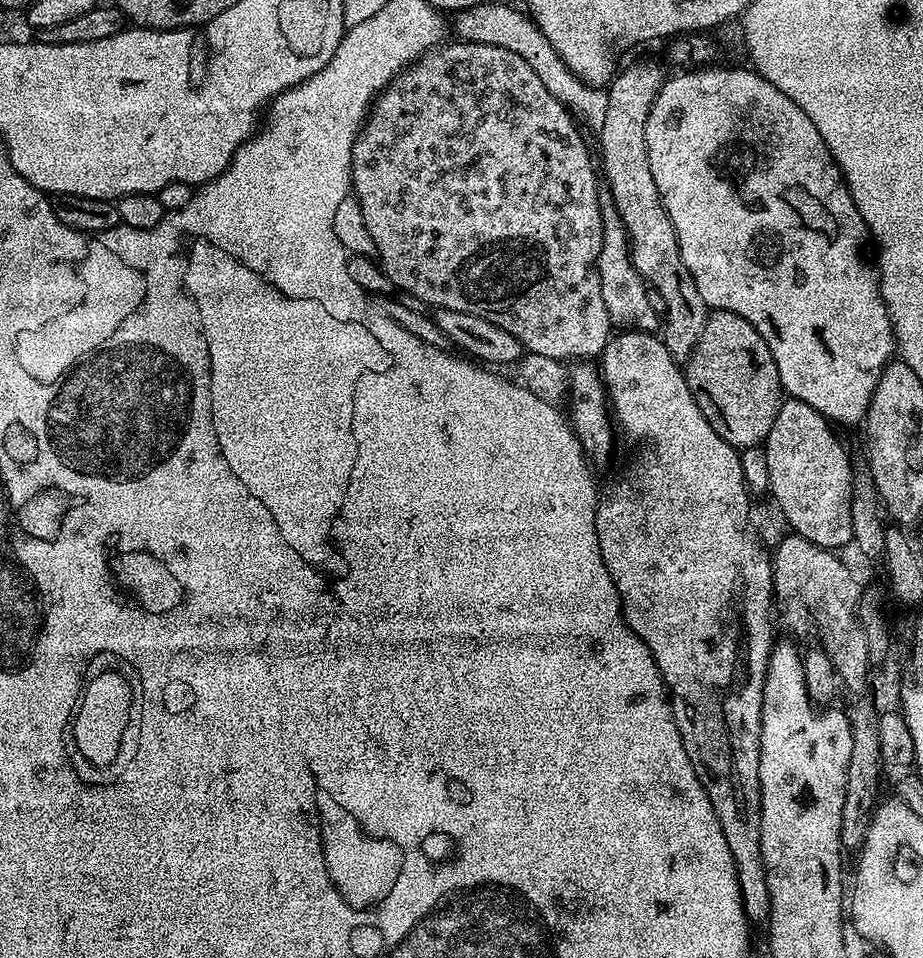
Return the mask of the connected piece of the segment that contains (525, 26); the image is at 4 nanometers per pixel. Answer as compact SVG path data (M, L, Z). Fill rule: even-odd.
M482 2L473 8L465 8L455 17L456 32L460 35L457 37L469 44L489 44L514 50L514 54L526 58L526 62L534 66L534 74L542 78L542 86L546 86L546 90L550 90L550 94L554 94L558 102L562 102L565 108L575 113L582 124L584 119L585 129L599 130L606 118L607 91L603 87L588 84L582 78L578 78L570 70L570 66L562 60L558 50L554 50L554 46L546 42L546 34L542 34L542 30L532 21L531 15L521 12L508 4L488 4L488 2Z

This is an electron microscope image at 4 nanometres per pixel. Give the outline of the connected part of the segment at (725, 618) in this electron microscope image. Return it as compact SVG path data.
M621 331L609 339L603 352L600 353L598 367L608 394L615 427L619 435L621 432L636 447L632 452L632 461L621 470L620 477L605 492L603 489L596 505L596 533L600 553L606 562L606 570L614 582L616 593L620 595L620 607L624 614L624 621L628 623L628 629L648 647L658 666L660 677L664 680L664 687L670 697L676 725L682 734L684 749L694 766L694 774L698 774L698 782L702 782L710 798L710 806L714 806L714 814L718 814L722 834L726 834L726 844L730 846L730 854L736 863L736 877L742 894L744 913L753 925L763 925L772 911L770 890L766 886L764 859L760 849L760 779L758 778L762 690L774 643L772 637L774 593L770 552L768 548L764 549L764 544L760 541L760 532L752 521L752 508L748 505L750 489L742 474L740 452L726 443L714 430L714 426L710 426L710 422L706 422L706 414L698 410L698 402L694 402L694 394L690 394L690 386L684 377L683 367L670 354L670 350L666 350L663 339L650 332Z

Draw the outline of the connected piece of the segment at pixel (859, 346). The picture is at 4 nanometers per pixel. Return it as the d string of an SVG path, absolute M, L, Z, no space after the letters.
M700 66L692 70L696 72L684 72L673 80L672 77L665 79L646 122L646 150L650 158L650 174L670 214L670 222L674 222L682 262L686 262L686 270L690 270L694 286L698 286L698 294L702 294L702 302L706 302L709 309L738 314L738 318L746 318L746 322L750 322L750 326L754 326L754 330L762 334L778 366L781 389L791 399L806 402L806 406L814 406L814 410L829 418L863 418L868 414L870 398L878 386L878 378L882 378L882 370L897 351L896 335L892 333L892 323L880 293L880 277L873 261L871 264L864 257L864 247L867 244L869 247L870 244L866 222L862 214L858 214L858 206L854 206L854 198L846 186L844 175L834 162L822 134L818 134L818 126L810 122L808 115L798 106L794 106L794 102L790 102L790 98L786 98L786 94L782 94L778 86L762 78L760 73L751 67L712 67Z

